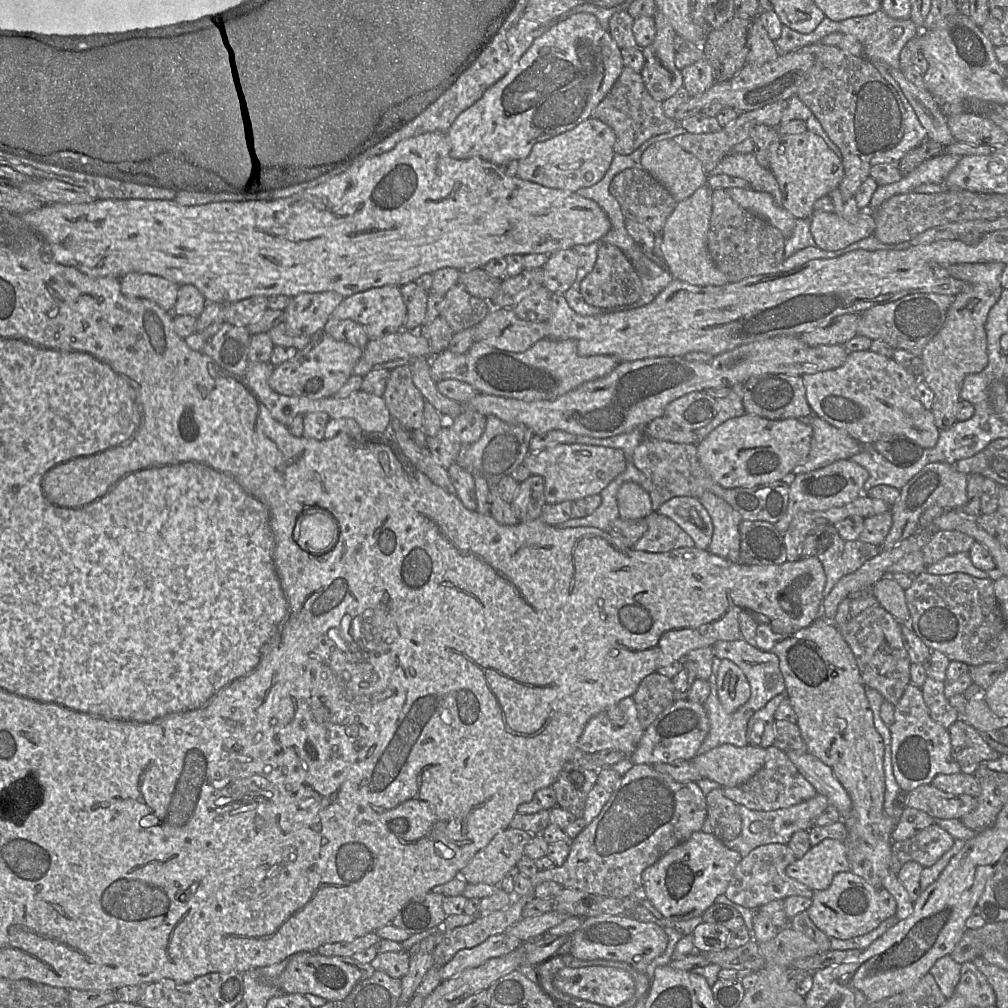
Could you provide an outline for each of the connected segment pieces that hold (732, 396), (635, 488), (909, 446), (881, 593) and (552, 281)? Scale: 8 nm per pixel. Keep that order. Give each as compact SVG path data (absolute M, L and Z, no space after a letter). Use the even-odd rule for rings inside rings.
M742 383L732 386L728 396L718 398L716 401L717 414L707 425L694 431L698 442L702 441L713 429L726 420L742 416L746 413L743 406Z
M635 482L623 483L617 491L619 518L639 519L653 512L649 492Z
M897 434L882 436L870 447L891 463L901 467L914 464L924 450L907 437Z
M884 576L873 586L873 596L888 613L901 625L910 626L910 613L905 598L905 590L891 576Z
M564 249L550 254L544 265L544 286L553 294L563 294L576 280L579 256L573 249Z

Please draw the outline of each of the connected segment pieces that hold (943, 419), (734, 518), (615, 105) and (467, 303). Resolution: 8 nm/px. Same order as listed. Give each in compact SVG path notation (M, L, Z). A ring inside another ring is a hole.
M1002 262L960 263L949 265L950 277L967 284L967 289L958 293L947 311L939 332L925 345L921 359L921 379L933 391L931 411L939 430L947 430L957 422L960 390L968 374L982 371L988 363L985 324L990 309L999 300L1003 290L999 277L1005 265Z
M704 492L698 499L707 510L713 525L712 538L707 550L732 563L739 563L741 515L711 492Z
M624 67L607 96L594 109L591 117L610 126L616 134L615 153L629 155L653 136L672 131L679 123L666 116L662 103L647 91L641 73Z
M457 283L445 294L440 315L457 333L477 325L490 309L489 301L472 296L463 285Z

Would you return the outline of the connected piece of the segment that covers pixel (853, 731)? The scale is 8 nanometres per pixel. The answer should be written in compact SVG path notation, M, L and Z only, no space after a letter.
M751 613L738 615L741 639L761 651L771 652L779 658L779 668L784 677L787 698L796 714L796 724L807 745L807 752L828 765L852 800L852 810L844 821L847 827L847 858L850 871L862 877L875 888L882 888L882 881L890 872L892 832L896 821L884 810L885 747L875 728L873 712L866 696L866 686L860 675L854 654L842 637L838 627L820 616L813 623L793 634L779 634L766 623L759 623Z

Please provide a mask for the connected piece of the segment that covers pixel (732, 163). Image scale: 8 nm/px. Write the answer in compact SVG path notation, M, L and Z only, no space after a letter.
M730 152L708 176L719 174L746 180L750 189L771 194L776 205L782 207L782 194L775 176L770 169L759 164L753 152L748 154Z

